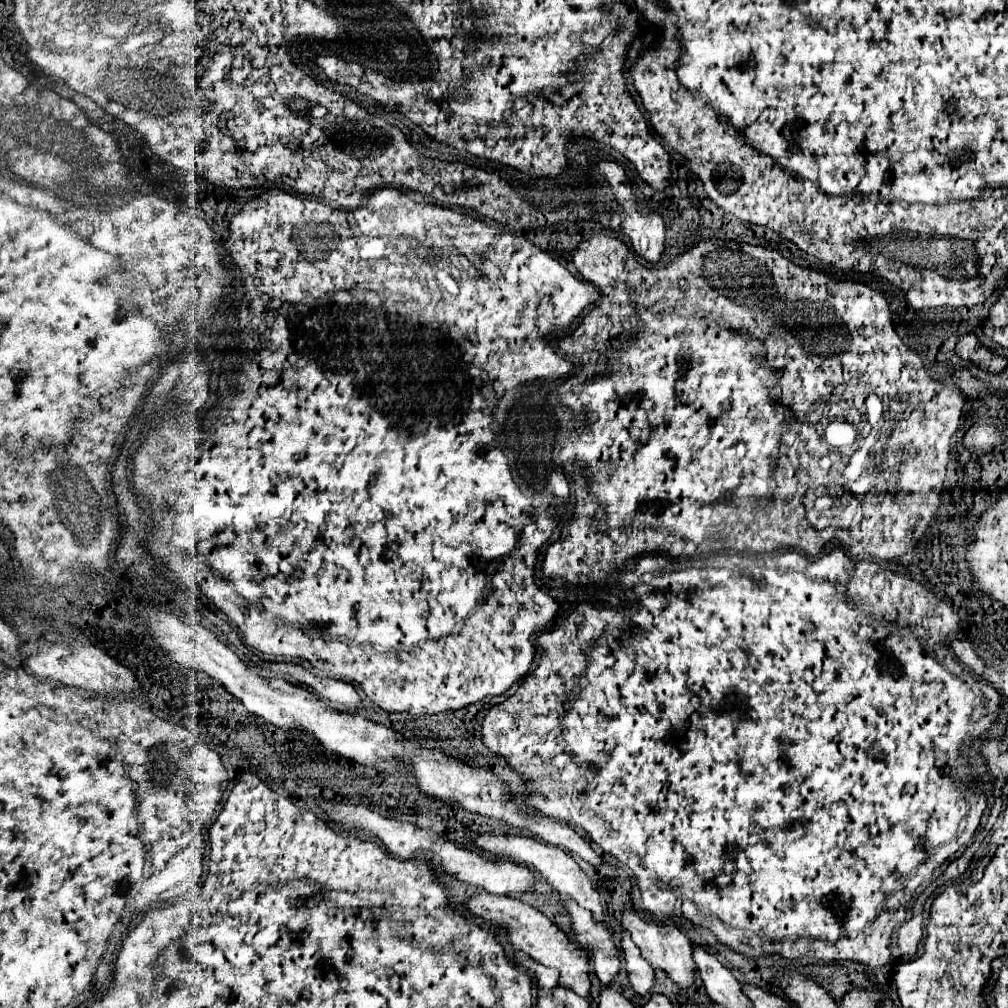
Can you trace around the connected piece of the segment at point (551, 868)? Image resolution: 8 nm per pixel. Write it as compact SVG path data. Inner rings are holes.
M479 833L475 837L469 837L469 843L485 853L491 853L491 855L497 855L497 857L505 857L517 865L523 865L523 867L531 867L531 869L537 869L537 873L541 873L547 883L557 889L559 893L563 895L571 895L578 905L585 907L585 909L591 911L595 915L595 919L599 919L604 922L603 907L598 890L593 887L589 877L579 869L579 865L575 863L575 859L571 857L571 853L559 849L559 847L553 847L549 843L543 843L543 841L537 841L533 837L525 837L525 835L503 835L503 833Z

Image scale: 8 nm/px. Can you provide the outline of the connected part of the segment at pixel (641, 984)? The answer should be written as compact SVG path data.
M621 931L621 949L625 953L625 963L627 963L627 977L637 995L649 993L653 985L653 969L651 965L641 957L639 947L631 941L629 931Z

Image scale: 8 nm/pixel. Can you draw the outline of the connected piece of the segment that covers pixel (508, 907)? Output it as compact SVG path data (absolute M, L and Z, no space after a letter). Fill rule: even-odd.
M481 891L481 893L475 893L475 895L467 897L461 903L461 909L465 913L471 913L473 917L483 919L485 923L495 923L499 927L505 927L507 929L507 939L515 949L527 953L531 959L535 959L537 963L541 963L545 967L557 969L561 973L559 983L563 987L575 991L581 997L589 995L591 981L587 977L587 973L589 973L587 951L573 945L565 937L565 933L557 925L553 925L543 913L539 913L537 909L521 903L519 899L513 899L513 897L507 897L507 895L495 895L495 893L489 893L489 891Z

